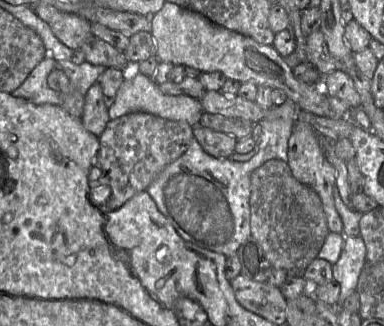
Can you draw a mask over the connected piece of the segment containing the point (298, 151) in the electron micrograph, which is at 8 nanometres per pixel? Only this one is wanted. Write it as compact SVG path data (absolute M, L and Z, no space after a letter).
M304 119L296 123L288 143L288 161L293 176L312 188L320 197L330 232L343 233L343 222L336 210L333 190L336 185L336 170L323 151L320 136L314 127Z

